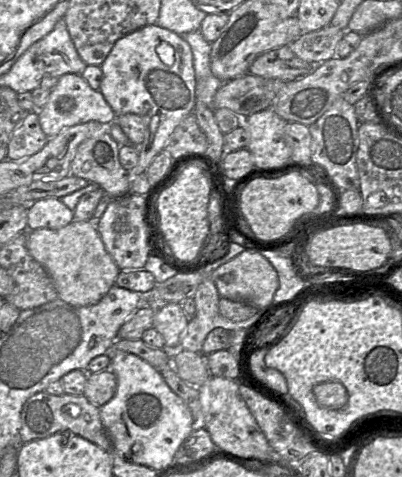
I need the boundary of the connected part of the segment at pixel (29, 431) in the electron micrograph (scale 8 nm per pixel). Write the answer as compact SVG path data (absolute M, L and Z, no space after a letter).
M45 391L31 396L21 411L20 447L33 440L47 438L53 434L70 431L101 447L112 451L111 440L100 416L100 407L90 402L84 395L51 395Z

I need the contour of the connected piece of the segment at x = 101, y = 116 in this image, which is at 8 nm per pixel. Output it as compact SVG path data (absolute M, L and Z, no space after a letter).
M65 74L59 77L56 86L49 91L47 103L37 110L42 131L49 138L59 134L64 128L78 124L96 121L112 124L116 114L105 100L100 90L93 90L87 81L79 74Z

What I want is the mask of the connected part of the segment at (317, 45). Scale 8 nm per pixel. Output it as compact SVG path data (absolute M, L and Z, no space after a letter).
M329 24L317 31L303 32L289 46L300 59L320 64L335 57L337 45L346 31Z

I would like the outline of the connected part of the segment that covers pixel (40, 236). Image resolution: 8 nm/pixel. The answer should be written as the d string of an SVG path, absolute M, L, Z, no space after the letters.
M73 221L60 229L36 229L27 232L27 249L51 277L58 298L84 307L99 302L115 285L120 269L105 249L93 221Z

